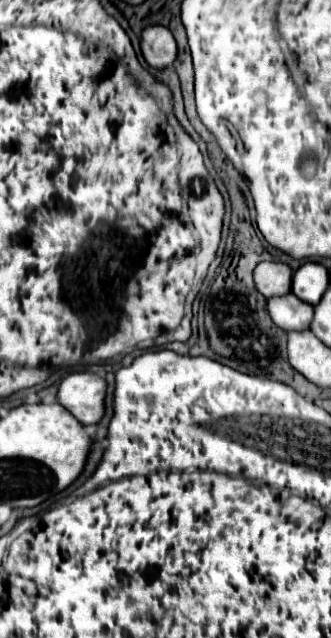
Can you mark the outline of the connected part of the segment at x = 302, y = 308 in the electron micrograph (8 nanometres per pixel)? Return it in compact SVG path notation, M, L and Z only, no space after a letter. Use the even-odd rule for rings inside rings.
M292 294L274 296L268 300L268 314L274 324L286 332L308 330L308 324L312 320L312 306Z

